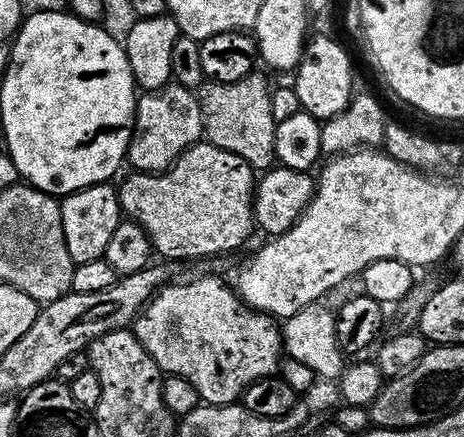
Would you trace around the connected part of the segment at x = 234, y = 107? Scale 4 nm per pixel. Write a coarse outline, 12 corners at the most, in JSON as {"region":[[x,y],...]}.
{"region":[[272,82],[196,93],[205,141],[254,171],[276,162]]}

